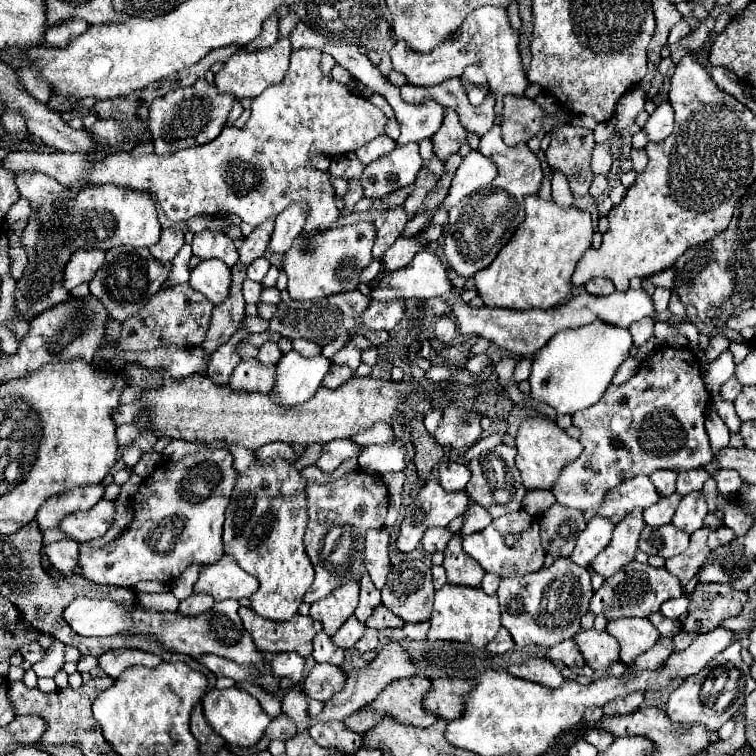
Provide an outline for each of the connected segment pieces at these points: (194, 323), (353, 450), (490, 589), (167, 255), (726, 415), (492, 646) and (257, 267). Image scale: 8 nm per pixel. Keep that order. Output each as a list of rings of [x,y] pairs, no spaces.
[[[189,283],[161,289],[137,315],[123,323],[121,341],[117,347],[123,351],[151,351],[157,347],[201,347],[213,307],[215,305],[199,291],[191,289]]]
[[[333,439],[323,445],[323,453],[319,461],[315,463],[321,471],[331,473],[335,471],[343,461],[349,461],[359,453],[361,445],[357,445],[353,439]]]
[[[485,573],[483,581],[481,581],[481,589],[483,589],[485,593],[489,593],[489,595],[495,595],[499,581],[501,581],[501,577],[497,577],[497,575],[493,575],[493,573]]]
[[[165,229],[161,231],[161,239],[159,243],[155,243],[153,247],[149,247],[149,253],[159,259],[161,263],[173,261],[173,257],[177,255],[177,251],[183,247],[183,233],[173,231],[173,229]]]
[[[715,395],[713,397],[713,405],[719,413],[719,417],[725,421],[725,425],[729,427],[731,433],[737,433],[739,431],[739,425],[741,425],[741,419],[737,417],[735,413],[735,407],[733,407],[733,401],[727,401],[727,399],[721,399],[721,395]]]
[[[501,627],[499,629],[499,633],[497,633],[497,637],[487,645],[487,651],[491,651],[491,653],[507,653],[507,651],[511,651],[513,649],[513,639],[511,639],[511,635],[509,635],[509,631],[505,631],[505,627]]]
[[[259,257],[259,259],[255,259],[249,267],[247,267],[247,277],[251,279],[251,281],[257,281],[257,283],[261,283],[261,279],[265,277],[265,273],[269,271],[269,261],[265,259],[265,257]]]

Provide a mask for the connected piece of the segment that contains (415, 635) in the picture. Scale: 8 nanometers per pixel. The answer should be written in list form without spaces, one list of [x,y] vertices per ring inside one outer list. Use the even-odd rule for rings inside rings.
[[[423,621],[423,623],[405,623],[403,629],[405,629],[409,639],[427,639],[429,621]]]

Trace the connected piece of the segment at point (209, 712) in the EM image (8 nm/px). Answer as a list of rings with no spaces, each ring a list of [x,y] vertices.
[[[237,687],[231,689],[211,689],[205,697],[203,697],[203,713],[209,721],[209,725],[215,729],[217,735],[221,735],[227,743],[231,745],[239,745],[239,747],[251,747],[255,745],[267,725],[271,723],[271,717],[261,709],[259,701],[255,697],[251,697],[247,691],[241,691]]]

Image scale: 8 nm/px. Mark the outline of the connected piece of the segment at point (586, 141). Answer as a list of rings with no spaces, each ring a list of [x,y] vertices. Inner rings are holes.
[[[555,129],[551,131],[551,145],[545,151],[549,167],[561,171],[571,187],[573,195],[587,195],[593,171],[591,151],[595,147],[593,131],[579,129]]]

